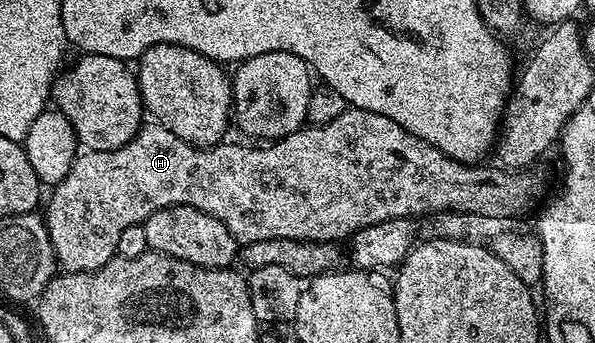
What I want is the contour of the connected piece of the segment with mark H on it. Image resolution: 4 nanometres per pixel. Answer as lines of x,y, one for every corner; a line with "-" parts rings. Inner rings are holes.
347,108
344,112
340,112
340,116
336,116
336,120
303,125
302,129
271,141
269,144
250,144
254,146
226,145
193,146
191,142
180,140
180,136
176,136
176,132
172,132
168,128
157,124
146,124
136,132
136,136
132,136
132,140
128,140
128,144
124,144
120,148
115,150
86,150
79,153
78,157
74,159
72,168
68,168
68,176
64,176
64,180
60,180
60,184
49,191
50,199
46,202
46,210
44,209
48,236
52,240
57,265
63,271
71,274
84,272
85,270
98,270
116,257
118,252
116,240
120,240
120,232
124,232
124,228
141,226
146,223
148,216
152,216
152,212
160,212
160,208
168,208
169,206
191,206
200,212
208,212
208,216
216,216
216,220
220,220
220,224
224,224
224,228
228,228
228,232
232,232
232,236
240,244
255,242
256,240
272,240
273,238
287,238
288,240
300,240
301,242
337,243
338,238
349,239
358,230
368,228
372,224
380,224
397,218
418,220
421,219
421,214
434,216
439,212
453,212
467,216
479,214
482,218
518,218
521,214
528,213
530,209
533,211
547,197
546,178
538,171
538,168
511,170
509,168
499,168
497,165
494,165
494,167
486,166
487,164
458,162
455,158
450,158
444,152
440,152
440,148
436,148
432,144
412,136
412,132
400,128
400,124
396,124
396,120
392,120
388,116
380,116
380,112

